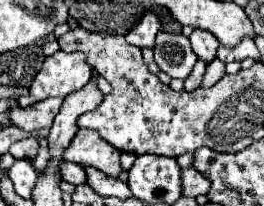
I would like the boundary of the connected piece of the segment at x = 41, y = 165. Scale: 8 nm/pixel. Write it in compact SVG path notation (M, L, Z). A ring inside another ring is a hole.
M39 137L39 143L41 143L41 149L39 149L37 157L33 159L33 169L35 171L43 171L47 167L47 139Z

